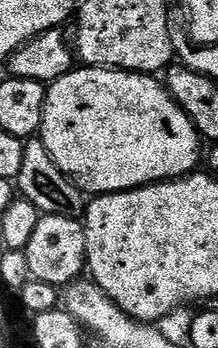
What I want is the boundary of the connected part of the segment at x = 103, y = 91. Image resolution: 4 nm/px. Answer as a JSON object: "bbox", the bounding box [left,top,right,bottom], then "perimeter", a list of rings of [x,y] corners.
{"bbox":[38,65,202,197],"perimeter":[[[80,65],[66,73],[47,88],[44,120],[38,135],[58,169],[92,197],[187,177],[202,163],[202,136],[190,117],[186,117],[182,108],[172,100],[172,94],[159,78],[138,71],[113,71],[110,67]]]}

